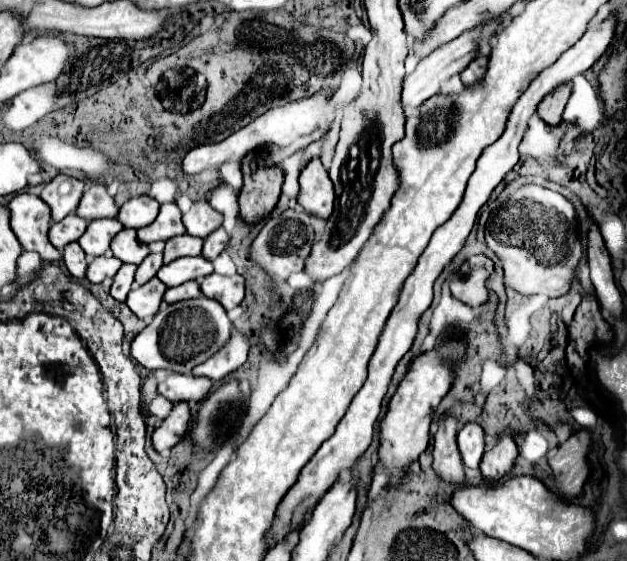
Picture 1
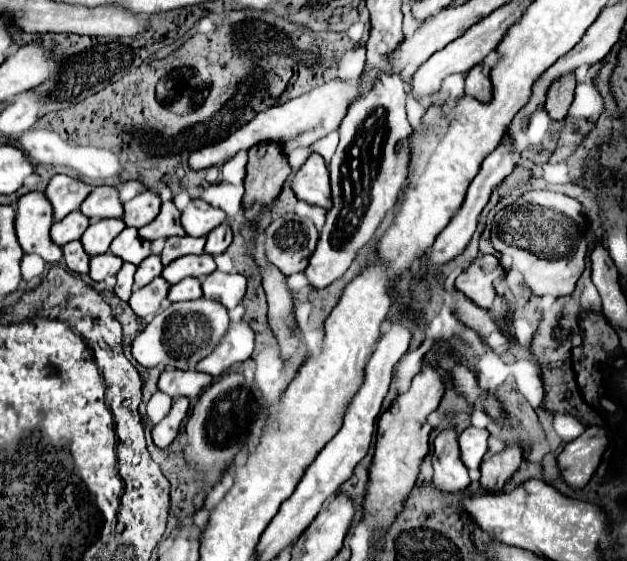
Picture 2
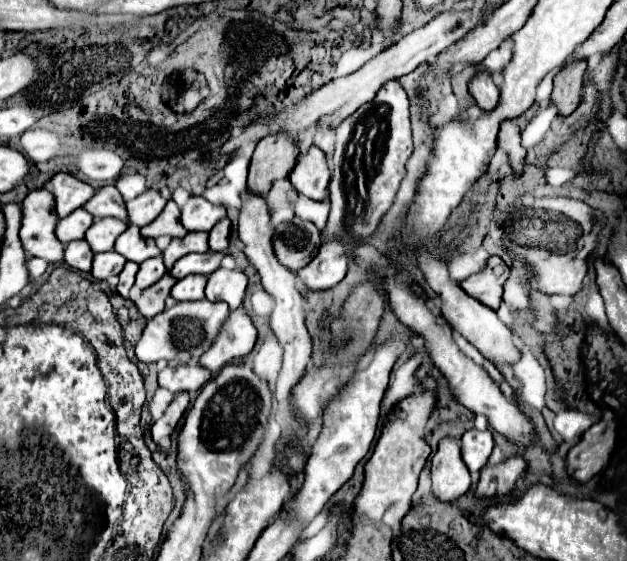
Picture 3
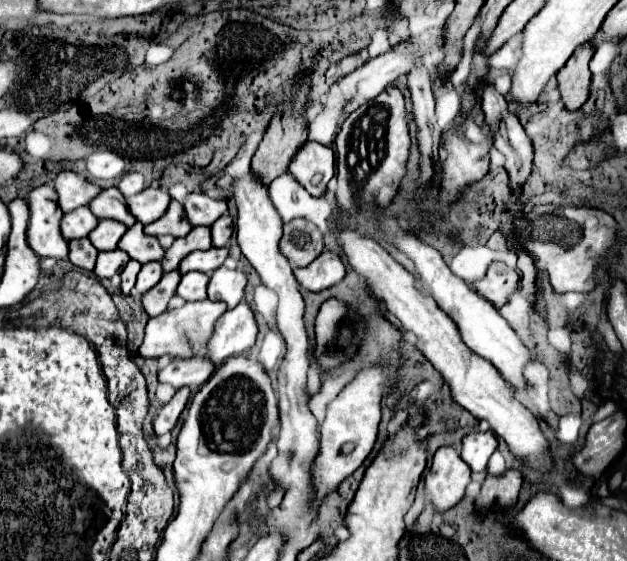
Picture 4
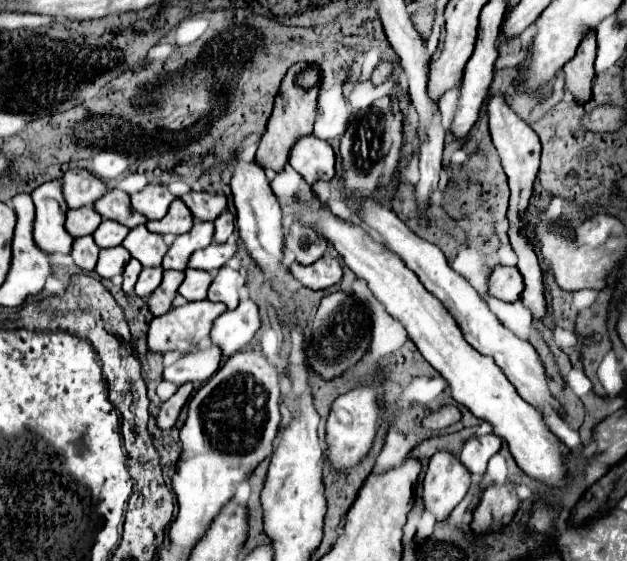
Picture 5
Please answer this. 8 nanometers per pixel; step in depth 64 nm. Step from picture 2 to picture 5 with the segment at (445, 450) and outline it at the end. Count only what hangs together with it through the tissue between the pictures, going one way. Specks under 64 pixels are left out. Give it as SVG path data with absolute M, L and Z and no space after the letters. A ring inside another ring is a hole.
M436 452L424 476L424 510L432 512L436 520L446 520L466 496L470 484L470 472L462 462L456 462L450 452Z

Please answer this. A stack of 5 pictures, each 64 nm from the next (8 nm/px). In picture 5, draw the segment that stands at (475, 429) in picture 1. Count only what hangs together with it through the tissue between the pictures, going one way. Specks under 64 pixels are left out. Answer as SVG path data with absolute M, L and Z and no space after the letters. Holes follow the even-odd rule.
M496 434L472 438L464 444L460 452L462 464L470 470L470 474L484 474L488 460L502 448L502 438Z

